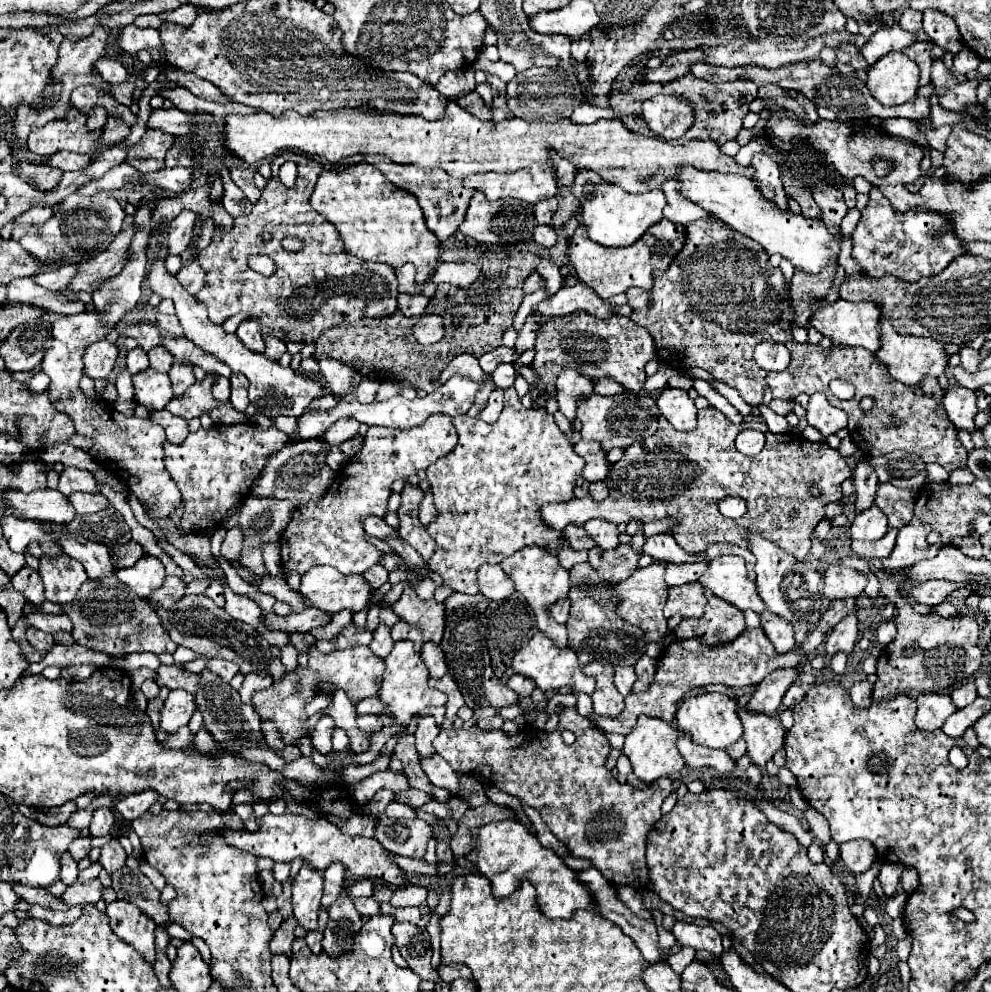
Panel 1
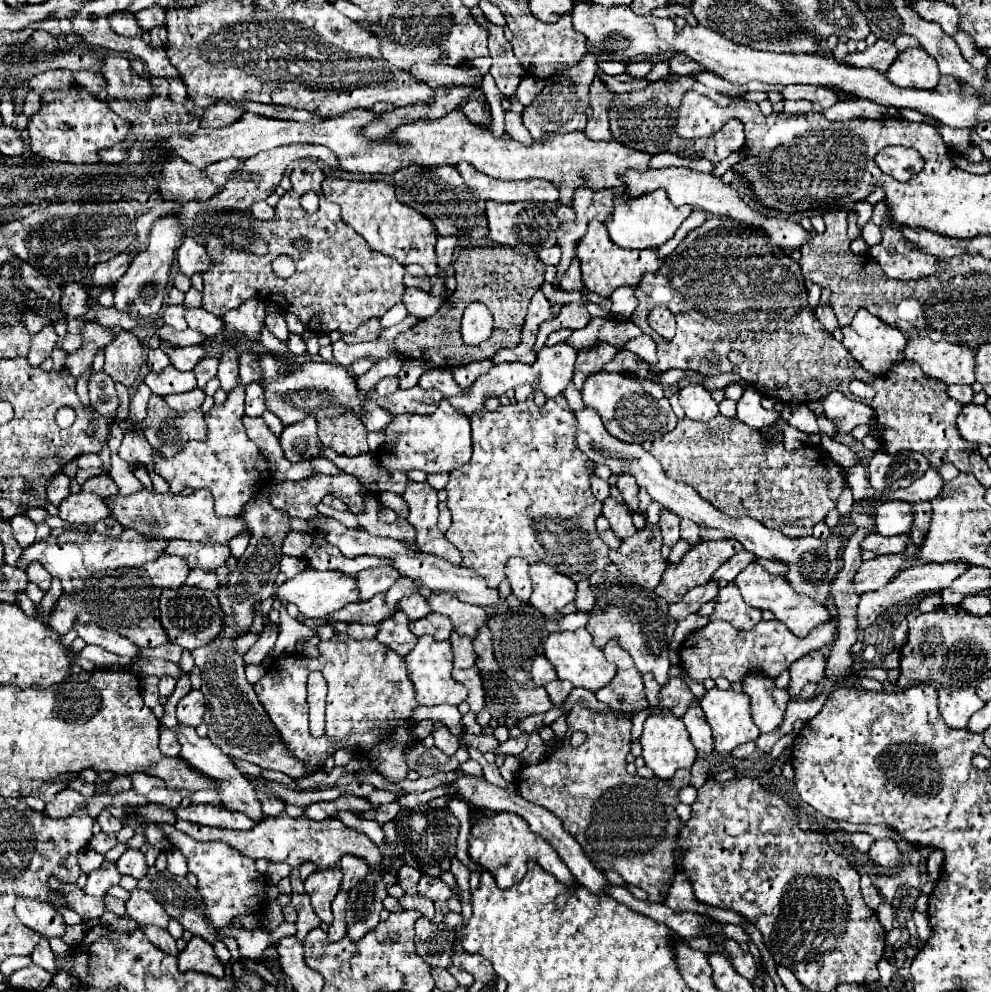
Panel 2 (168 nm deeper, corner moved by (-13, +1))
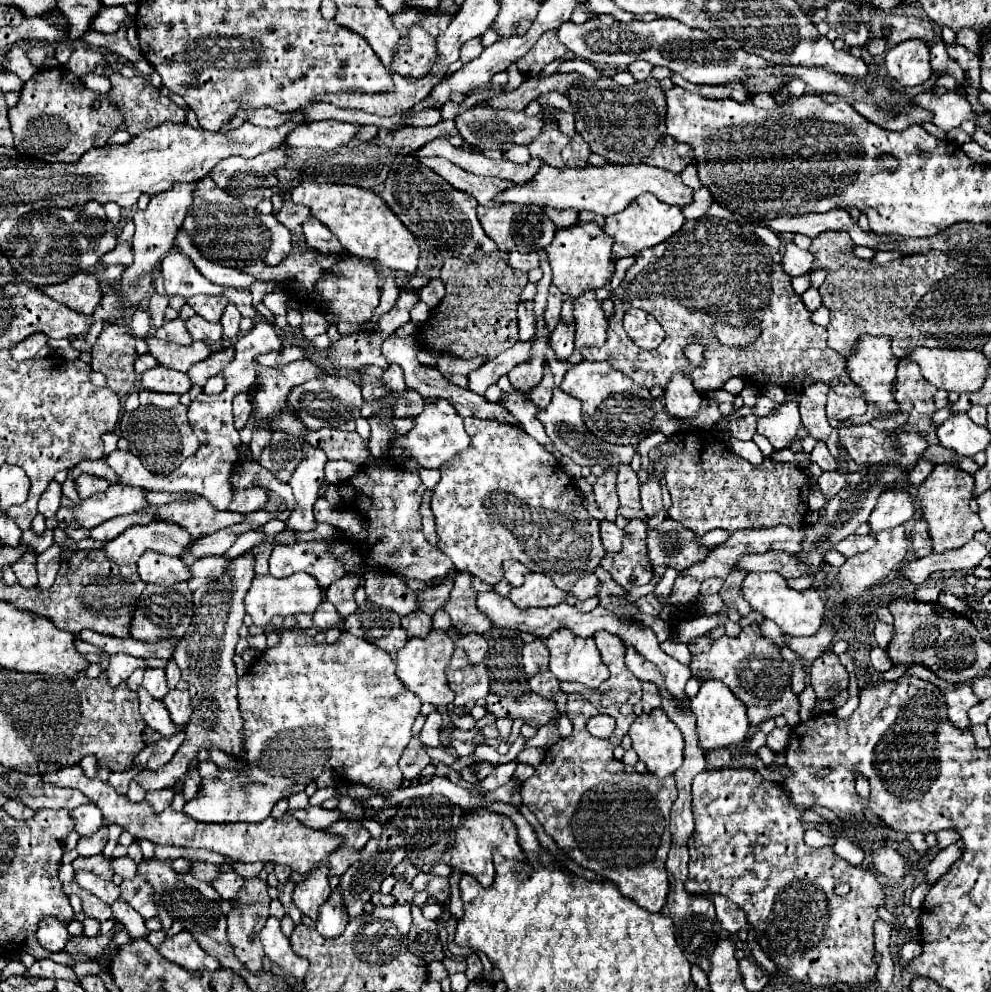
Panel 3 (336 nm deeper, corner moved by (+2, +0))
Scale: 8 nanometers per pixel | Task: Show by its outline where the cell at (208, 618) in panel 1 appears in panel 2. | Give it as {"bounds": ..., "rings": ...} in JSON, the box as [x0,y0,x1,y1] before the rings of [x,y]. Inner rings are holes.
{"bounds":[161,584,225,650],"rings":[[[183,584],[179,590],[163,590],[161,624],[173,644],[179,644],[185,650],[195,650],[211,642],[211,638],[219,638],[219,630],[225,626],[225,614],[219,610],[219,598],[215,592]]]}

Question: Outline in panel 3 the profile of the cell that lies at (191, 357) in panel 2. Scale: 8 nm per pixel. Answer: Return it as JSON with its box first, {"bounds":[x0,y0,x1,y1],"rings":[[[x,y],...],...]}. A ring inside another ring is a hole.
{"bounds":[146,337,212,373],"rings":[[[156,337],[146,339],[150,353],[158,359],[160,365],[186,373],[194,363],[204,361],[212,353],[212,345],[206,341],[194,341],[190,345],[178,345],[172,341],[160,341]]]}

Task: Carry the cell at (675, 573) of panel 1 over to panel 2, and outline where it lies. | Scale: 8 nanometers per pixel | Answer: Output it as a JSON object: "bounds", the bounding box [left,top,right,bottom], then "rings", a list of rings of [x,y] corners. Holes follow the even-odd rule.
{"bounds":[713,550,757,582],"rings":[[[743,550],[739,554],[735,554],[735,558],[729,558],[727,562],[723,562],[723,566],[719,566],[719,570],[715,570],[713,580],[721,580],[723,578],[723,580],[731,582],[739,574],[739,570],[743,570],[753,560],[757,560],[757,556],[747,552],[747,550]]]}

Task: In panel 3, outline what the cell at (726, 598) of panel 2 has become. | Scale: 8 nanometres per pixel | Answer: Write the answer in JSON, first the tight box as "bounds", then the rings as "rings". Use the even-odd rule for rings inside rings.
{"bounds":[720,569,752,617],"rings":[[[736,569],[736,571],[732,571],[732,573],[730,573],[730,577],[726,579],[726,583],[724,583],[724,587],[722,587],[722,591],[720,591],[720,595],[722,595],[724,603],[726,603],[728,607],[736,607],[736,609],[740,611],[740,615],[742,615],[742,617],[746,617],[746,615],[752,611],[750,603],[746,603],[746,601],[744,601],[744,597],[740,595],[740,587],[742,587],[744,575],[748,575],[748,571],[738,571],[738,569]]]}

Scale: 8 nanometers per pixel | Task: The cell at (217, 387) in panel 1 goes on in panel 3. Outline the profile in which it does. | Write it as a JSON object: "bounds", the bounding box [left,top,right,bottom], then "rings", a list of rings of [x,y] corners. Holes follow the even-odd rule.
{"bounds":[220,303,242,339],"rings":[[[230,303],[230,305],[226,307],[226,311],[224,311],[222,319],[220,319],[220,323],[222,323],[222,327],[224,327],[224,339],[234,339],[234,337],[238,335],[240,319],[242,319],[240,311],[236,309],[236,305],[234,305],[234,303]]]}

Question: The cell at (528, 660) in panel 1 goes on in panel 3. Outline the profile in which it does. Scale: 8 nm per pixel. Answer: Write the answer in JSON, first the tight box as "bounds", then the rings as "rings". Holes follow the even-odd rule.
{"bounds":[544,629,608,689],"rings":[[[560,629],[544,639],[550,649],[550,671],[558,681],[578,681],[588,689],[598,689],[608,679],[594,639],[582,639],[568,629]]]}

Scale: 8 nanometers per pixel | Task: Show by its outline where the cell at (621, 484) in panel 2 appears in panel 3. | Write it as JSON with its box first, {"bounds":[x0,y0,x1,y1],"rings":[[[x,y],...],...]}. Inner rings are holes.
{"bounds":[616,465,646,519],"rings":[[[624,465],[618,469],[616,487],[620,495],[618,513],[626,519],[646,519],[640,507],[640,481],[636,471],[630,465]]]}

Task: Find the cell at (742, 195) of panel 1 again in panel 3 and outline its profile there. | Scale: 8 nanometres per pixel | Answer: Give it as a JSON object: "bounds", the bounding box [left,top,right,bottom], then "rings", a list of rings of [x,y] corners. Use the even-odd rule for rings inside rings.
{"bounds":[496,165,692,217],"rings":[[[542,165],[528,183],[508,187],[496,197],[496,201],[540,205],[540,207],[554,207],[554,209],[594,211],[598,215],[610,217],[626,209],[642,193],[652,193],[662,203],[680,205],[680,207],[692,201],[692,189],[682,183],[680,175],[674,175],[650,165],[602,165],[602,167],[588,165],[580,169],[554,169],[554,167]]]}

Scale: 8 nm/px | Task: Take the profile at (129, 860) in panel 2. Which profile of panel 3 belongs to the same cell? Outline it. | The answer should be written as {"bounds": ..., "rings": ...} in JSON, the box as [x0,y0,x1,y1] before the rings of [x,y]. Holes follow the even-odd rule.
{"bounds":[112,855,136,879],"rings":[[[126,855],[126,857],[118,857],[118,859],[112,859],[112,869],[114,873],[122,875],[124,879],[132,879],[136,875],[136,863]]]}

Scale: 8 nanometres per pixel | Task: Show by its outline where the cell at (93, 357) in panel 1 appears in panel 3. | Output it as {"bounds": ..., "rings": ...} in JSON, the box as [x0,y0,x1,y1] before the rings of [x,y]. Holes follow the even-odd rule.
{"bounds":[92,323,136,397],"rings":[[[120,323],[106,325],[92,347],[92,369],[104,373],[108,387],[118,397],[124,397],[136,383],[136,357],[136,337],[132,331]]]}

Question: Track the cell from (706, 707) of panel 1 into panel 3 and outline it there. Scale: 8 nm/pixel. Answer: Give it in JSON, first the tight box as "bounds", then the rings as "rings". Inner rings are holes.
{"bounds":[690,679,750,751],"rings":[[[716,679],[702,681],[698,695],[690,701],[690,705],[692,705],[692,713],[698,719],[698,737],[700,737],[700,747],[704,751],[738,745],[748,739],[750,723],[746,717],[746,707],[738,697],[734,697],[734,693],[728,687],[724,687],[724,683]]]}

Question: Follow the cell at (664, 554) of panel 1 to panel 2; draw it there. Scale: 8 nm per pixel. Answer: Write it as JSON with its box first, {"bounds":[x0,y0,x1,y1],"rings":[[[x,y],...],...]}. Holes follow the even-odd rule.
{"bounds":[659,510,679,546],"rings":[[[661,510],[661,520],[659,520],[659,528],[661,528],[661,536],[663,536],[663,544],[667,546],[675,546],[679,540],[679,518],[669,512],[669,510]]]}

